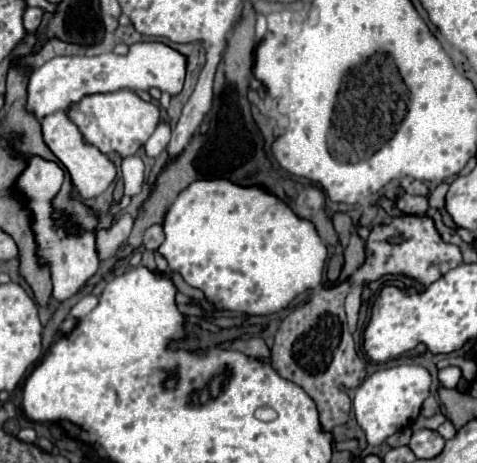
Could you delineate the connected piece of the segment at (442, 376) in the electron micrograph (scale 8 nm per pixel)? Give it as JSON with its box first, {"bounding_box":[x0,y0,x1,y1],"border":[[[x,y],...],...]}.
{"bounding_box":[437,367,461,389],"border":[[[445,367],[445,369],[439,371],[437,377],[439,377],[441,387],[445,387],[445,389],[453,389],[453,387],[459,383],[459,379],[461,379],[461,371],[459,371],[457,367]]]}

